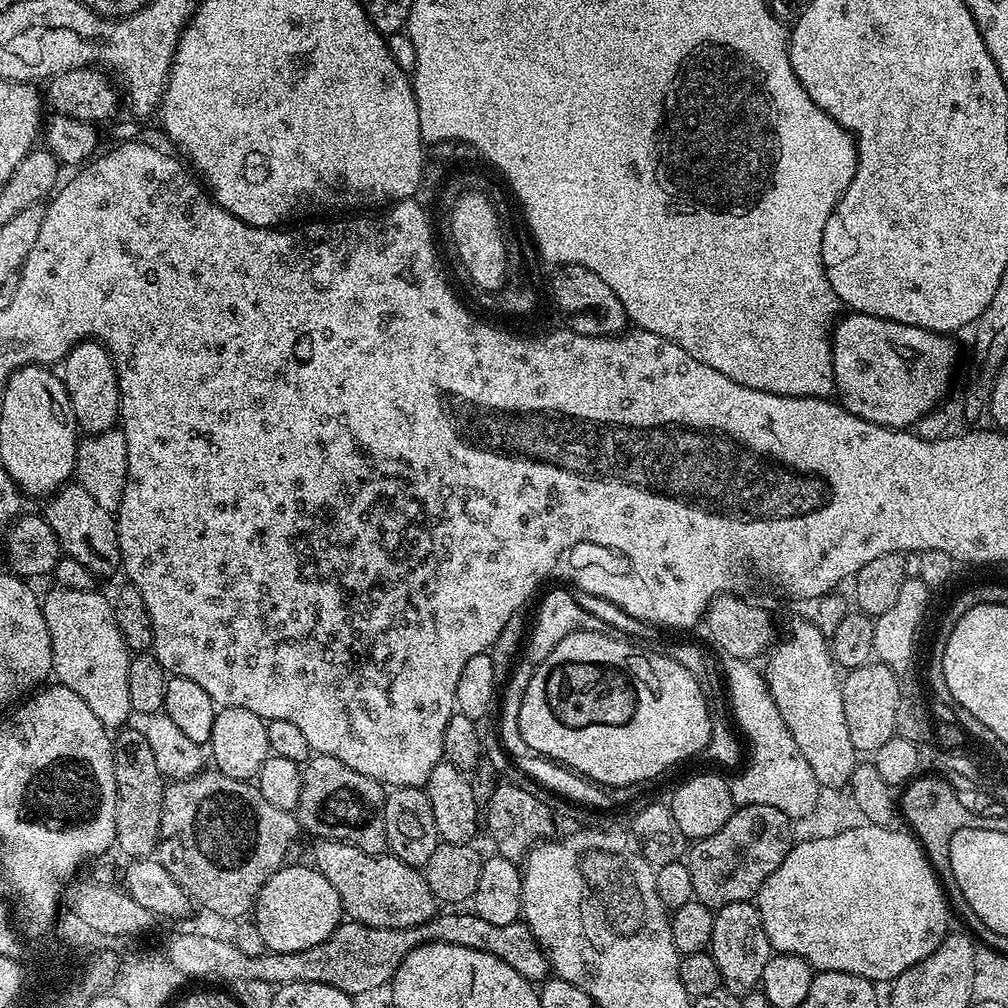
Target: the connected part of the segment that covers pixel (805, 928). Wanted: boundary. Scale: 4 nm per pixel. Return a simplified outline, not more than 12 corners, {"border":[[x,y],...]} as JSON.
{"border":[[920,841],[801,844],[754,903],[773,953],[891,982],[949,935]]}

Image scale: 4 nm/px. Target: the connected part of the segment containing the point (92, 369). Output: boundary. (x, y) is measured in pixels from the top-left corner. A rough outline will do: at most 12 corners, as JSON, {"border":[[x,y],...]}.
{"border":[[83,340],[62,361],[77,429],[121,419],[112,355]]}

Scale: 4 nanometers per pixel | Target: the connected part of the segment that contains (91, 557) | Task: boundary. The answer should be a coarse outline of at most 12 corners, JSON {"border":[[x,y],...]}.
{"border":[[81,484],[43,501],[61,551],[97,578],[122,568],[116,516]]}

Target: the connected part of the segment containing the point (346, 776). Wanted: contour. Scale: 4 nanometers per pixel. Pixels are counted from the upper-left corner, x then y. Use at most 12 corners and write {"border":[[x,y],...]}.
{"border":[[333,756],[303,765],[312,838],[388,852],[385,785]]}

